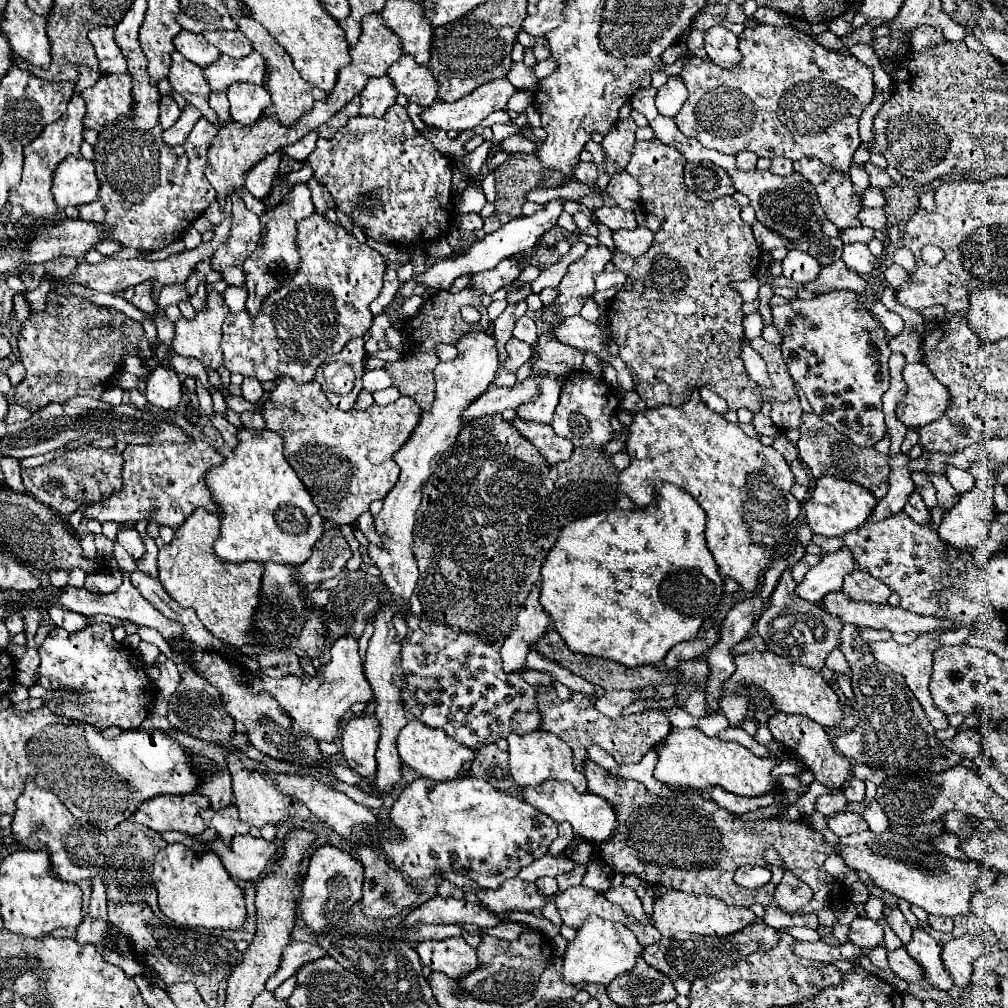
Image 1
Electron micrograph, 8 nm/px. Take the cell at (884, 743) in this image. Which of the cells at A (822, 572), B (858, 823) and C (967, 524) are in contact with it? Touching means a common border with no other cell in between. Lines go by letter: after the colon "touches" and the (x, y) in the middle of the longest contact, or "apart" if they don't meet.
A: apart
B: apart
C: apart

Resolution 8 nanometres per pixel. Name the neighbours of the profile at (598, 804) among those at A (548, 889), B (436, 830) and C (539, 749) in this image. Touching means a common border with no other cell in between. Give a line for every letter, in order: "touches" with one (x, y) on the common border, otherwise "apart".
A: apart
B: touches (538, 809)
C: touches (557, 780)

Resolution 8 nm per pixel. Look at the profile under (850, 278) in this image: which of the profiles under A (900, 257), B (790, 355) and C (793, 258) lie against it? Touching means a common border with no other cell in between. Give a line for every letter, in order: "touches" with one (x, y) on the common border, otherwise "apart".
A: apart
B: touches (840, 288)
C: touches (815, 279)

